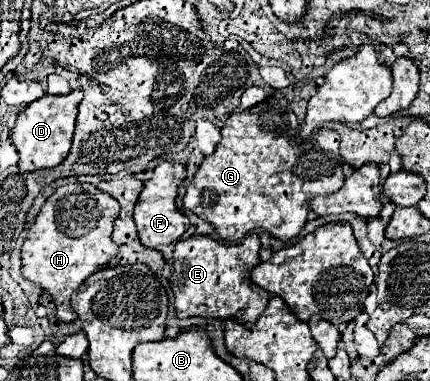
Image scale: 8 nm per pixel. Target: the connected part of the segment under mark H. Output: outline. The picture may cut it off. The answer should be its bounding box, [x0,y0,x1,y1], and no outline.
[22,182,120,322]

